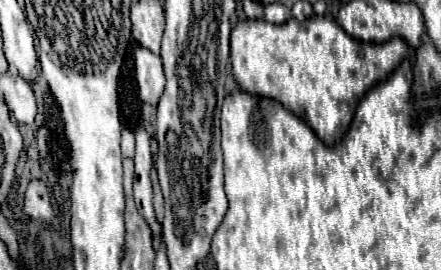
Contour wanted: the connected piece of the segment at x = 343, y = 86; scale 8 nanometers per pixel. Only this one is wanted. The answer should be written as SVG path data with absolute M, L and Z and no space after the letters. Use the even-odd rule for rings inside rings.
M313 16L305 22L289 18L283 24L269 24L267 20L247 18L237 20L231 30L231 72L239 88L255 96L277 100L285 110L305 120L327 146L333 146L345 136L345 130L349 128L349 122L355 114L355 106L365 94L365 84L369 90L373 84L385 80L407 56L407 52L409 48L401 38L393 38L383 44L357 42L347 36L335 20L325 16Z

